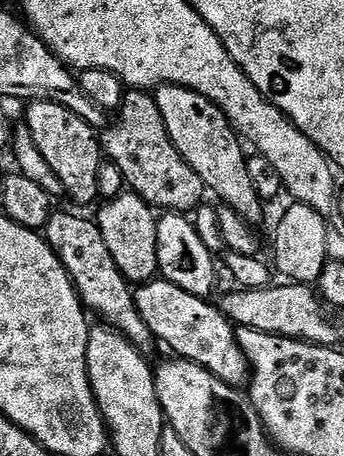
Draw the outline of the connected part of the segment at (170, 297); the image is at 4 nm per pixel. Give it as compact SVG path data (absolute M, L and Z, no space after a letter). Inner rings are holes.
M162 279L140 284L134 294L137 311L141 319L145 319L152 338L159 340L160 337L175 352L172 354L205 367L226 385L243 387L248 384L247 357L235 338L236 326L228 321L222 308L215 306L214 309L210 300L189 295L189 291L181 291L174 281Z

